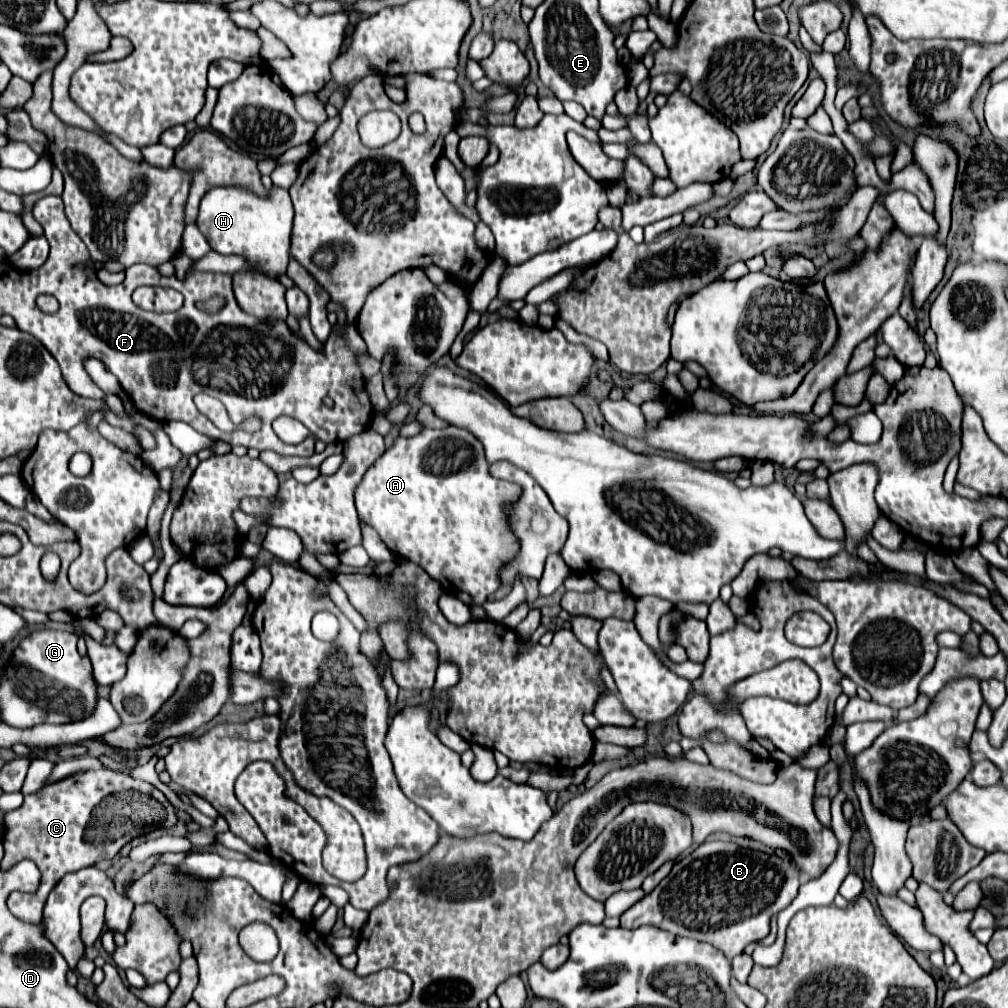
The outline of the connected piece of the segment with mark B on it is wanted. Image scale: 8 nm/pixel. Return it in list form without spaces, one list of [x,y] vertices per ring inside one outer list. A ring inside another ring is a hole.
[[[705,841],[685,859],[677,861],[663,879],[649,895],[637,901],[621,915],[623,929],[637,929],[641,925],[653,925],[663,931],[669,931],[679,937],[691,937],[703,943],[713,945],[719,949],[727,959],[737,957],[743,949],[769,935],[769,921],[773,915],[783,911],[795,897],[801,885],[801,877],[797,867],[791,861],[783,861],[775,855],[775,849],[749,849],[737,843],[721,843],[721,841]]]

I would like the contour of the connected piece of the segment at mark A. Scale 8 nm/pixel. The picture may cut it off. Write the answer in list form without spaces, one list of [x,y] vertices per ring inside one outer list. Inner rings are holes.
[[[451,425],[451,427],[439,429],[439,431],[435,431],[435,429],[425,429],[425,431],[421,431],[419,435],[409,437],[409,439],[407,439],[407,437],[397,437],[395,443],[393,443],[393,447],[387,449],[387,451],[373,463],[373,467],[367,471],[367,475],[365,475],[363,481],[359,483],[357,493],[355,493],[355,507],[357,507],[357,513],[359,513],[359,521],[365,523],[365,525],[369,525],[369,527],[373,527],[373,529],[379,533],[381,541],[383,541],[397,557],[403,557],[403,559],[409,559],[409,561],[421,565],[435,581],[441,583],[441,587],[443,587],[445,593],[455,595],[457,599],[461,599],[461,601],[467,603],[467,605],[483,605],[483,603],[487,601],[487,597],[489,597],[491,593],[495,593],[495,591],[501,587],[499,575],[497,575],[499,563],[503,563],[505,559],[509,559],[509,557],[515,555],[515,551],[517,551],[517,539],[515,539],[515,535],[511,535],[511,529],[509,529],[507,519],[505,519],[505,513],[503,513],[503,505],[505,505],[505,503],[511,503],[511,501],[515,501],[515,499],[519,499],[519,487],[513,485],[513,483],[495,479],[495,477],[489,473],[489,461],[485,459],[481,441],[479,441],[473,433],[469,433],[469,431],[461,429],[461,427],[453,427],[453,425]]]

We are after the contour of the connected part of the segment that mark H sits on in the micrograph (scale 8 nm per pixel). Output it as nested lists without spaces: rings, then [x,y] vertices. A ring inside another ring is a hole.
[[[215,187],[201,199],[197,227],[209,241],[213,251],[221,255],[245,255],[269,277],[285,273],[287,269],[293,205],[285,189],[273,187],[271,199],[259,199],[257,195],[247,195],[247,191],[239,187]]]

